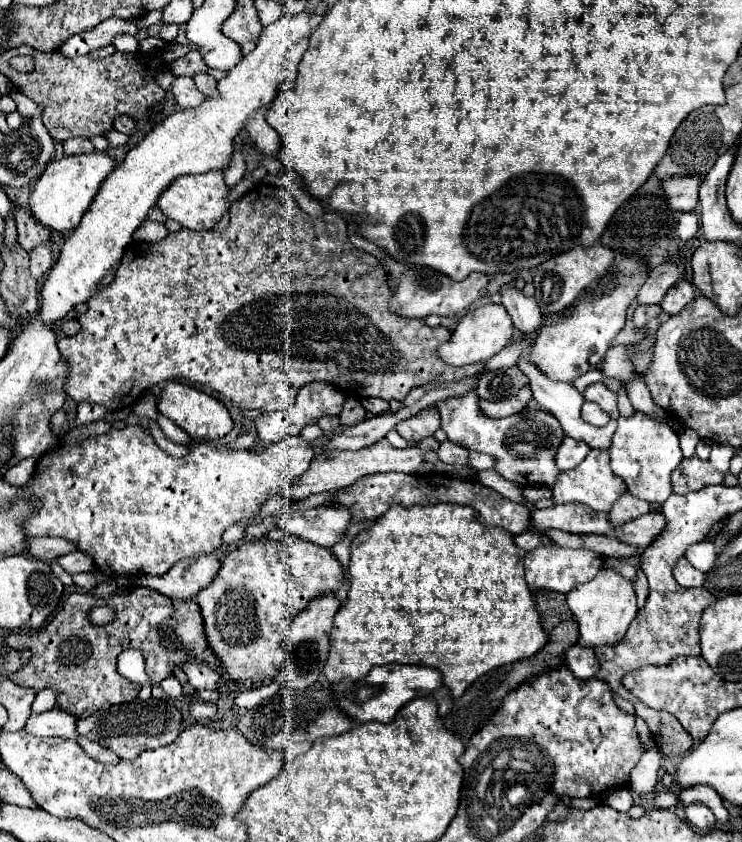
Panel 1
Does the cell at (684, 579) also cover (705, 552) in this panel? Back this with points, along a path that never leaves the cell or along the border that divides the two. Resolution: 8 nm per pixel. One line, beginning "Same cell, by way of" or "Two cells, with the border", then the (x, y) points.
Two cells, with the border (685, 556), (689, 560), (689, 563), (693, 565), (693, 567), (696, 567), (697, 569), (699, 569), (699, 571), (702, 571), (706, 574)

